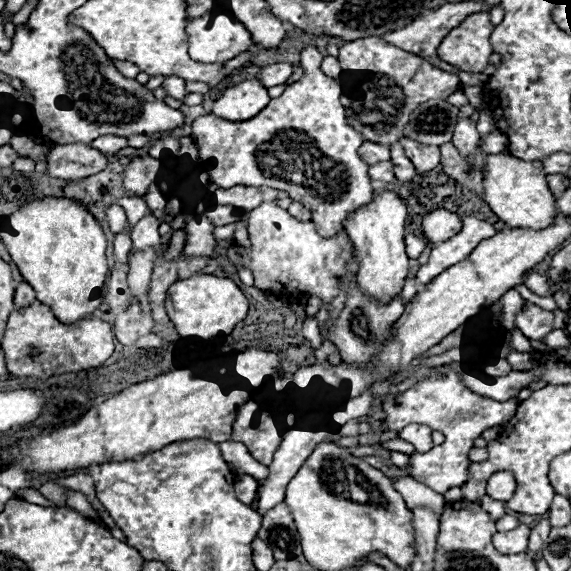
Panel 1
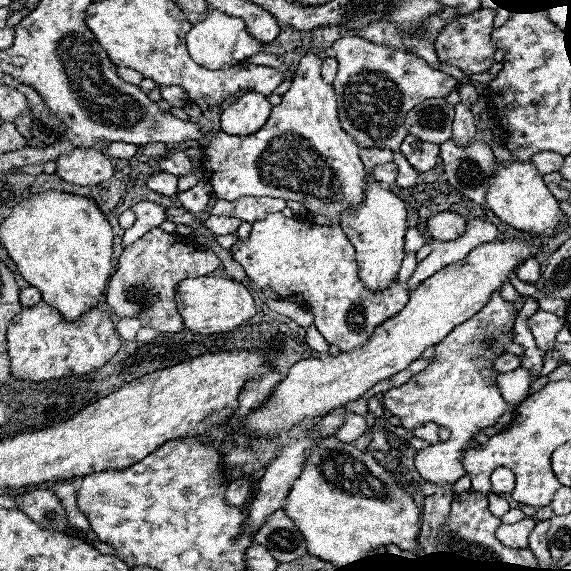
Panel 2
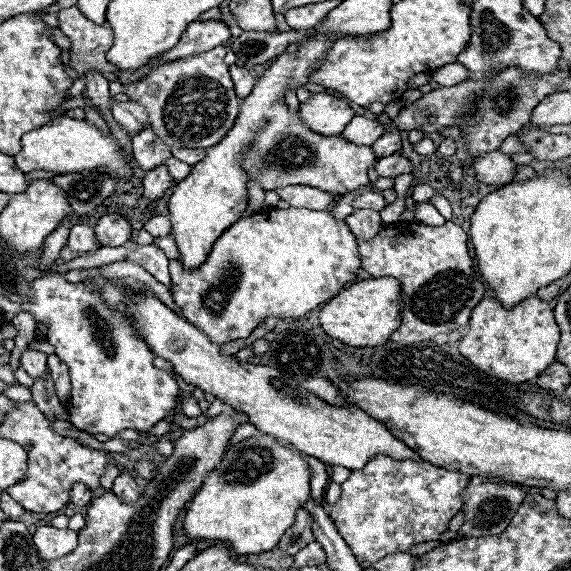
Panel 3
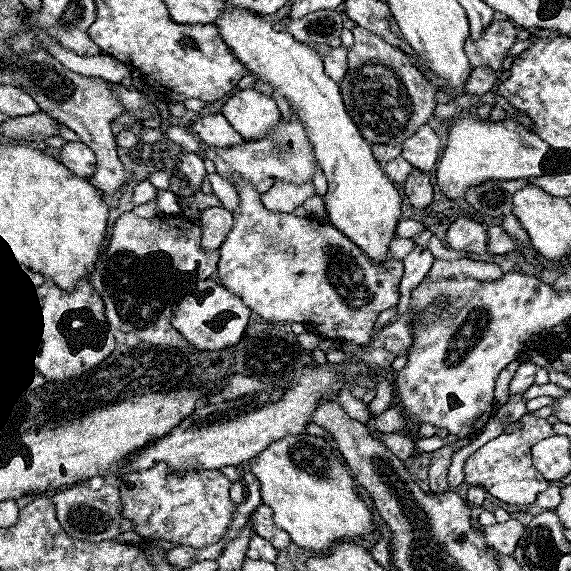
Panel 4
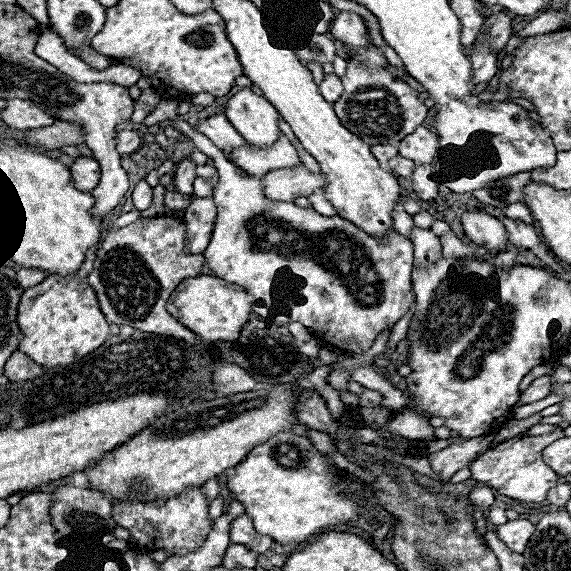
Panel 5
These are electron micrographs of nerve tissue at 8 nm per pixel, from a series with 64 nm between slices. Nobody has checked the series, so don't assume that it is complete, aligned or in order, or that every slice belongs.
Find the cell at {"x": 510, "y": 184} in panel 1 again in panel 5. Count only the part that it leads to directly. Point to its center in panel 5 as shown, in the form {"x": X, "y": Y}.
{"x": 567, "y": 225}

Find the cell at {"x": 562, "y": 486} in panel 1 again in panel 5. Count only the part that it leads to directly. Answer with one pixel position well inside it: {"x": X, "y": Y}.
{"x": 564, "y": 455}

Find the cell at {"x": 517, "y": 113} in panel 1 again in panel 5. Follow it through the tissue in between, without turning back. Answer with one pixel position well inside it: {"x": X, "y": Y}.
{"x": 554, "y": 72}

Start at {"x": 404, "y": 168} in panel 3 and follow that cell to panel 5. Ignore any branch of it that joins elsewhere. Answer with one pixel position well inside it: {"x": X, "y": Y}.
{"x": 185, "y": 169}

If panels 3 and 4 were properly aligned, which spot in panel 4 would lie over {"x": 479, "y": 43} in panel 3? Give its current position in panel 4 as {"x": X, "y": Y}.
{"x": 80, "y": 35}

